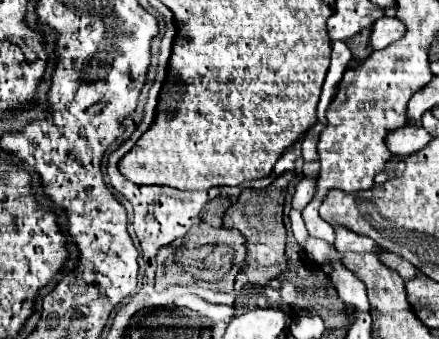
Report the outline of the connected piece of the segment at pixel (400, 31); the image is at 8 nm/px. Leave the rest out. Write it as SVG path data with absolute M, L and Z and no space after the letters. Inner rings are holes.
M382 17L372 25L372 33L370 33L370 47L372 51L384 49L388 43L400 39L404 35L404 25L398 23L398 19L394 17Z

